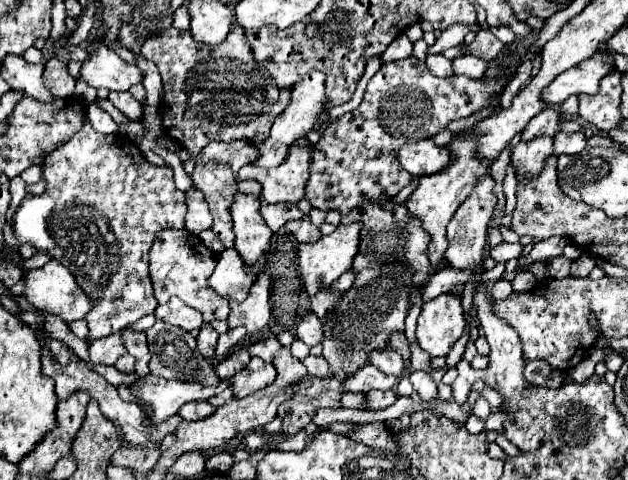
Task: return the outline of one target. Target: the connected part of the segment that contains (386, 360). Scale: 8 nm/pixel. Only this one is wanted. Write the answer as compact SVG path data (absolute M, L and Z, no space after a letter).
M387 349L387 351L381 351L381 353L371 353L371 365L377 365L383 373L395 375L395 377L399 377L405 369L405 361L393 349Z

